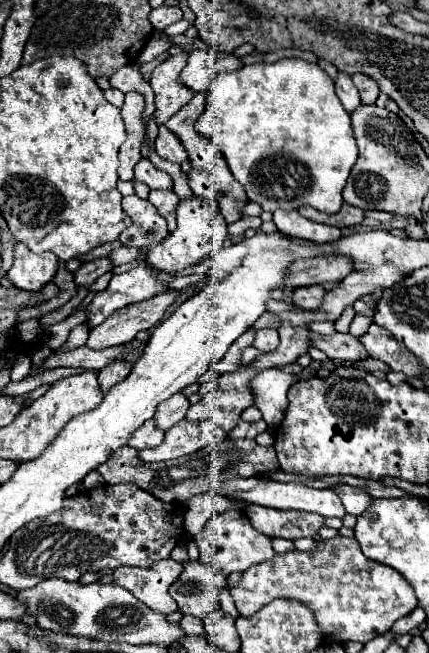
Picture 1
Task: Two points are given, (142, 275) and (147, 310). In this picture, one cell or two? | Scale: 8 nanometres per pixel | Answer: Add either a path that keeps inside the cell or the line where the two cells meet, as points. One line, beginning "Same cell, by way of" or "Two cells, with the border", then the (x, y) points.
Two cells, with the border (91, 329), (96, 328), (99, 324), (103, 324), (113, 312), (121, 308), (154, 298), (157, 294), (170, 290)

